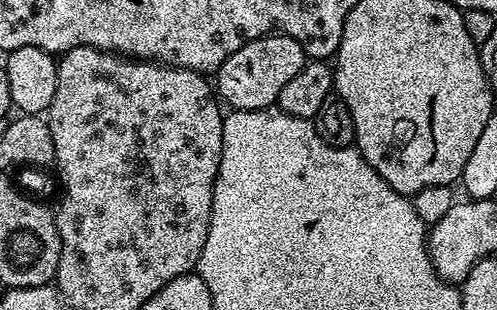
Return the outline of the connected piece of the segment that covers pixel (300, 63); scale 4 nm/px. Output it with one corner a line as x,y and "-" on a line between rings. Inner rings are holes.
272,34
250,40
245,46
241,46
241,50
229,54
229,58
225,58
225,62
219,68
217,73
218,99
228,109
241,112
270,108
278,101
282,88
296,74
301,74
308,60
309,57
303,53
302,46
288,36

